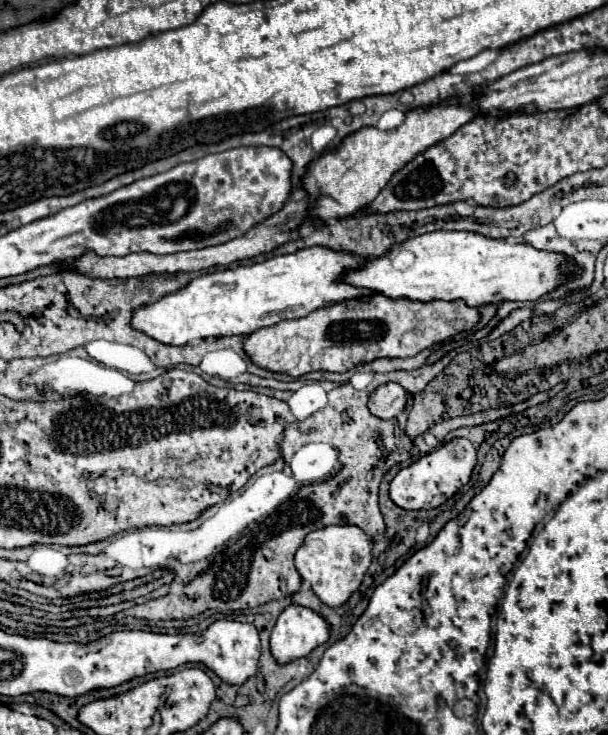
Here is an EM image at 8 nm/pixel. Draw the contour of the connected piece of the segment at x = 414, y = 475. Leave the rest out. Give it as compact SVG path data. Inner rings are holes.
M452 439L436 451L420 457L412 465L398 471L390 483L390 499L408 511L424 511L440 507L452 495L456 495L468 481L476 465L476 449L468 439Z

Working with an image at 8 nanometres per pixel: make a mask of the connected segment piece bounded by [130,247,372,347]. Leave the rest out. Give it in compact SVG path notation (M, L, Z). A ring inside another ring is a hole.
M314 247L290 255L276 255L254 265L204 273L192 279L186 287L134 309L130 325L154 341L174 347L206 337L250 335L262 327L280 323L282 319L306 317L314 309L334 305L336 301L372 295L366 293L366 289L358 293L358 289L334 285L334 277L342 273L342 265L362 265L362 261L364 259L360 257L350 257L350 253L330 253L330 249Z

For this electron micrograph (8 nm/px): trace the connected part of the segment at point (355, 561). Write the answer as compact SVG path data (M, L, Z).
M334 525L308 533L294 559L300 577L310 583L316 597L328 607L340 607L350 599L350 595L360 587L370 561L372 541L356 525Z

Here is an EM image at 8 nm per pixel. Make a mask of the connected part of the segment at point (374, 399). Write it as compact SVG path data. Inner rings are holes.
M386 383L370 395L368 409L380 419L392 419L404 411L406 401L408 393L398 383Z

